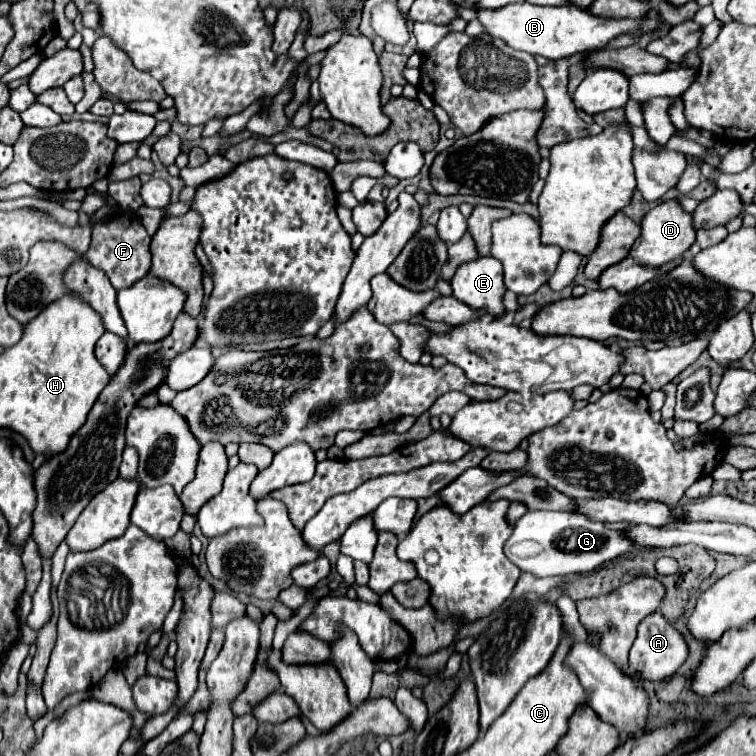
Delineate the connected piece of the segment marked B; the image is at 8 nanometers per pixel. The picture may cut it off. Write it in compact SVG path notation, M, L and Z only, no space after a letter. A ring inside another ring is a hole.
M530 2L506 4L498 10L478 10L478 22L484 26L486 34L504 40L510 48L540 54L548 60L558 60L574 52L600 50L618 34L636 32L638 28L642 28L644 34L660 26L660 20L608 20L596 18L578 6L534 6Z

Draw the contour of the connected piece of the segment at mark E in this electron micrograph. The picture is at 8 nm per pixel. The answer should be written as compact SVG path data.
M480 256L460 264L452 278L452 290L458 300L472 308L486 308L492 318L502 316L502 296L506 292L502 262L494 256Z

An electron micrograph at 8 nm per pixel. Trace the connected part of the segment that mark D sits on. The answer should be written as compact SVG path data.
M668 200L652 208L640 222L640 238L636 240L636 246L632 246L630 256L648 268L660 268L662 264L680 258L694 242L696 242L696 230L692 226L692 216L682 210L678 200Z

